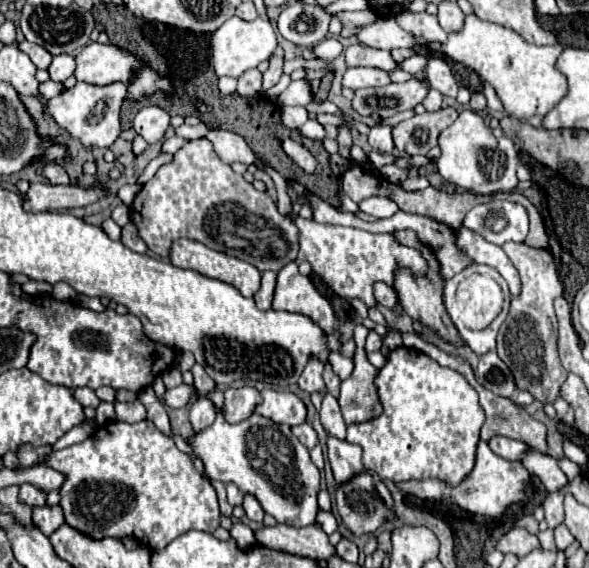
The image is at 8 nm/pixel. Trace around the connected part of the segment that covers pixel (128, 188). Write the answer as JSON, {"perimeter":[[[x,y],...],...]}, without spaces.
{"perimeter":[[[128,183],[128,185],[124,185],[124,187],[118,191],[118,197],[120,197],[122,203],[126,203],[126,205],[130,207],[138,191],[140,191],[140,185],[132,185],[132,183]]]}

